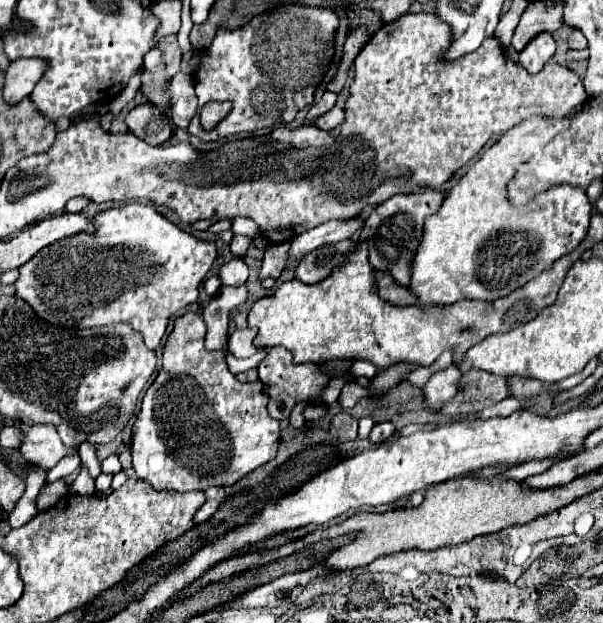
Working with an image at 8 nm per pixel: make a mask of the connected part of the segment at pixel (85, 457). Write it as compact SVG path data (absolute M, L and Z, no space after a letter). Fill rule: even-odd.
M84 442L80 445L78 453L81 463L88 469L90 476L98 476L101 473L101 465L97 459L94 446Z

